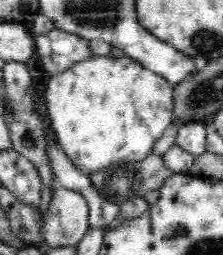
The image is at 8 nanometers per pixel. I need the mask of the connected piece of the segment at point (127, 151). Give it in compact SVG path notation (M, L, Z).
M96 55L74 62L63 73L50 76L45 89L45 109L60 148L77 169L91 174L119 161L141 161L153 152L154 143L173 122L174 89L161 74L129 56Z

